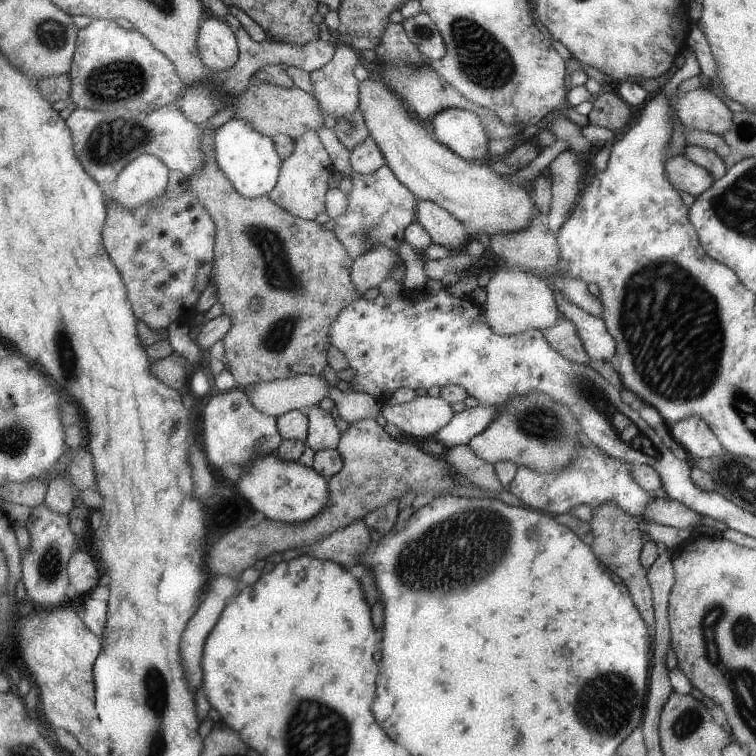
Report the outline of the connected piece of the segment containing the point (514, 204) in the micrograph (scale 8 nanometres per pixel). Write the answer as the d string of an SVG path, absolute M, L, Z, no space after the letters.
M370 78L358 82L360 109L365 118L369 135L378 144L387 165L418 198L445 207L462 226L470 239L476 234L496 236L518 232L532 224L534 216L543 218L537 202L532 198L528 184L504 178L489 167L489 161L469 161L456 154L450 147L436 142L430 132L420 124L402 99L382 80Z

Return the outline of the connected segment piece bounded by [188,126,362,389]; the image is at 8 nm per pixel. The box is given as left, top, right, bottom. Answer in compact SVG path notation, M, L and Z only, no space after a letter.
M202 126L201 129L202 152L206 154L206 156L204 156L204 168L200 170L200 174L196 174L196 176L192 176L192 178L188 180L188 185L190 192L192 192L194 196L200 198L202 206L206 207L208 214L210 214L210 218L213 218L214 224L218 226L218 232L216 234L217 242L216 246L214 246L216 258L214 258L215 266L213 273L214 284L217 288L218 302L220 302L224 314L230 316L230 320L232 320L232 326L230 326L227 336L224 336L223 338L228 359L228 370L230 370L237 380L238 386L243 389L248 385L256 384L256 382L285 379L299 374L322 377L325 368L328 366L326 354L329 353L330 346L334 344L330 326L334 324L334 318L338 318L338 314L340 314L346 306L351 302L354 302L356 298L362 296L362 292L358 292L358 290L354 288L354 282L352 280L353 261L352 258L350 258L349 251L346 250L346 246L344 246L341 240L334 234L333 229L328 230L316 223L316 221L295 217L293 214L290 214L290 212L282 210L282 207L278 206L277 203L272 202L269 195L246 198L245 196L242 196L242 194L238 194L238 190L236 190L233 183L230 182L230 178L226 178L226 174L218 168L216 158L214 158L214 134L216 134L216 128Z

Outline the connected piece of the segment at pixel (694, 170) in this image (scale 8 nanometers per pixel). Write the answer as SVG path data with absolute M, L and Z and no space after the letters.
M684 155L670 156L666 160L666 174L674 187L695 197L708 190L715 181L705 167L692 162Z

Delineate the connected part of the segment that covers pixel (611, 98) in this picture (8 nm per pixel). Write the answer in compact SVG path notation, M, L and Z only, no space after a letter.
M612 89L599 93L598 100L594 101L594 112L590 112L589 124L618 130L627 125L632 117L631 106Z

